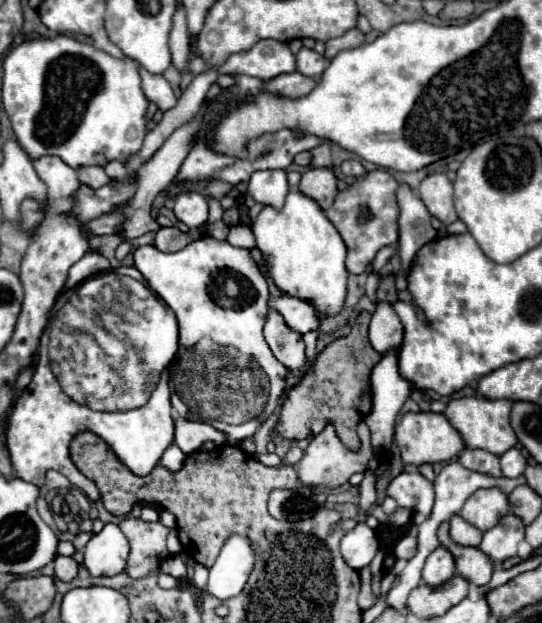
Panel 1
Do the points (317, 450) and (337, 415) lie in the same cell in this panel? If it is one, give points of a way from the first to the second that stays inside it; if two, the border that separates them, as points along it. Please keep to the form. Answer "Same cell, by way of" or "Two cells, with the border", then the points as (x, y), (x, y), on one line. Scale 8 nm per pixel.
Two cells, with the border (312, 437), (319, 434), (328, 423), (331, 423), (336, 428), (337, 436), (341, 439), (341, 442), (350, 450)

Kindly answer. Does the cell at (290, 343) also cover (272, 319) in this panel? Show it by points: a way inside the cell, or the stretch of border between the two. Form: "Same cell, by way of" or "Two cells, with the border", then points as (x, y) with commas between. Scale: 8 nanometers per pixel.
Same cell, by way of (277, 334)

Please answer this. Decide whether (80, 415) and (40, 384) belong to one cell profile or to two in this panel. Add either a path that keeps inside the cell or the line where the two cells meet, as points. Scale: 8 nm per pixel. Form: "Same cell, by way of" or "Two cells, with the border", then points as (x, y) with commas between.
Same cell, by way of (58, 402)

